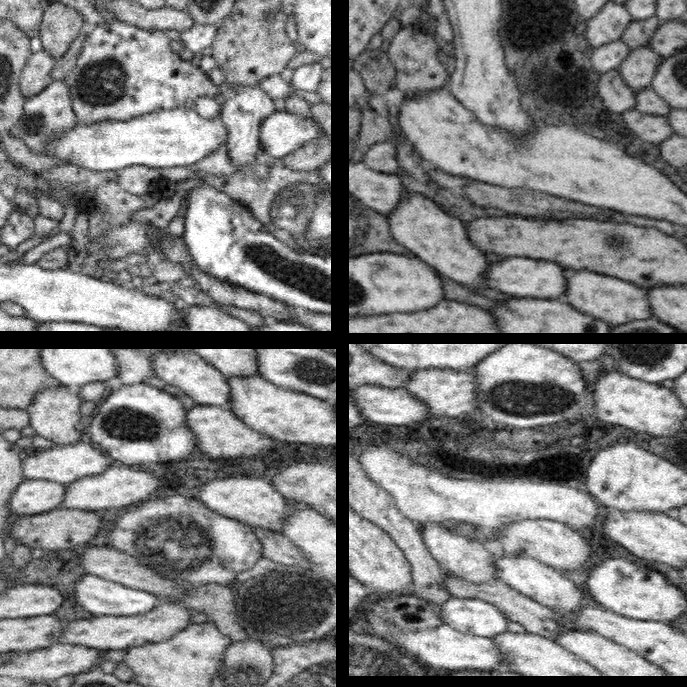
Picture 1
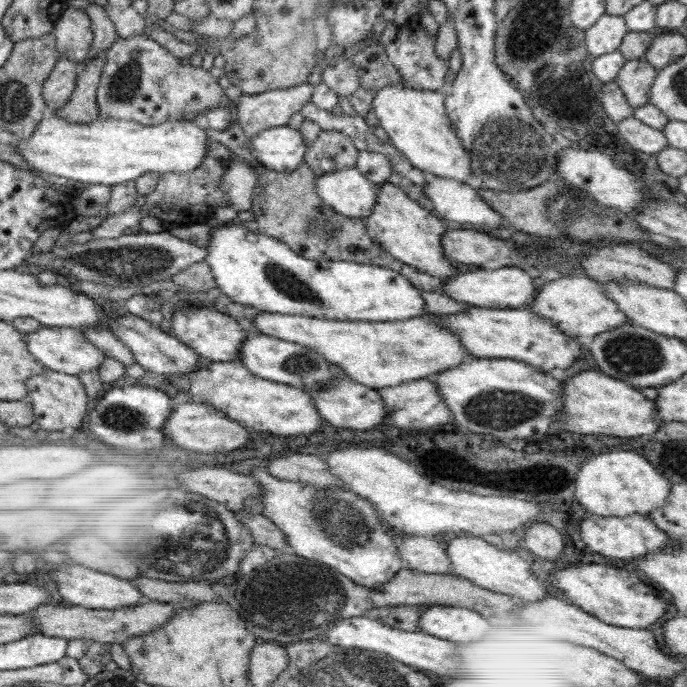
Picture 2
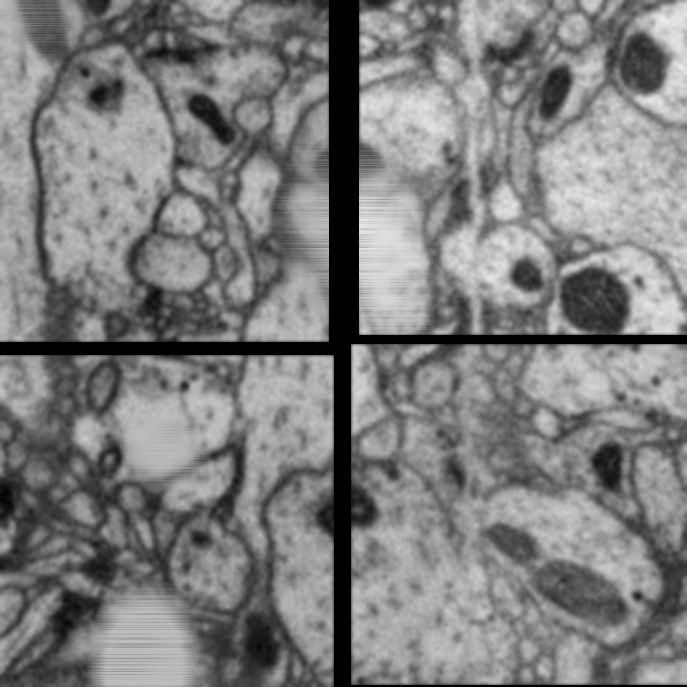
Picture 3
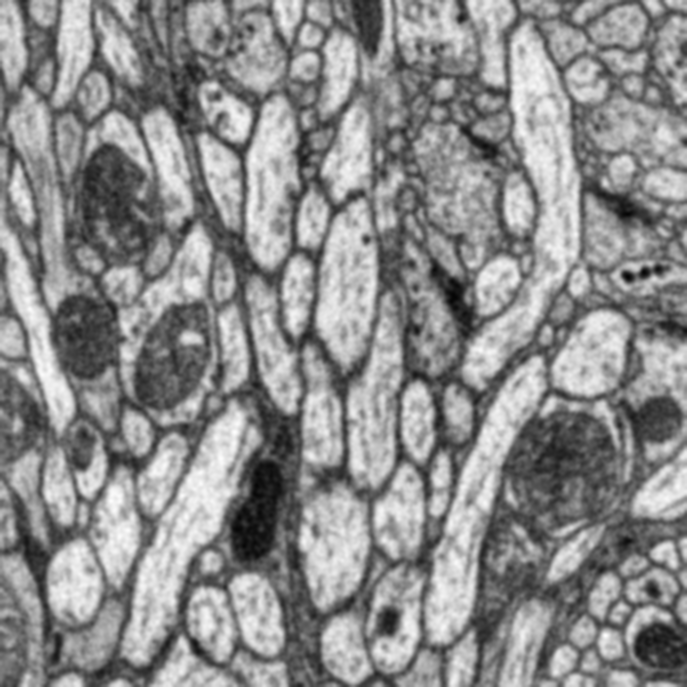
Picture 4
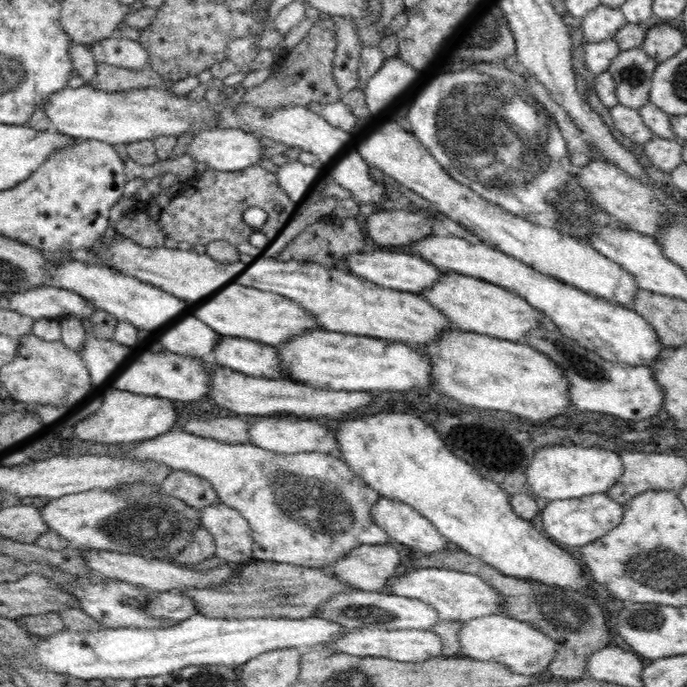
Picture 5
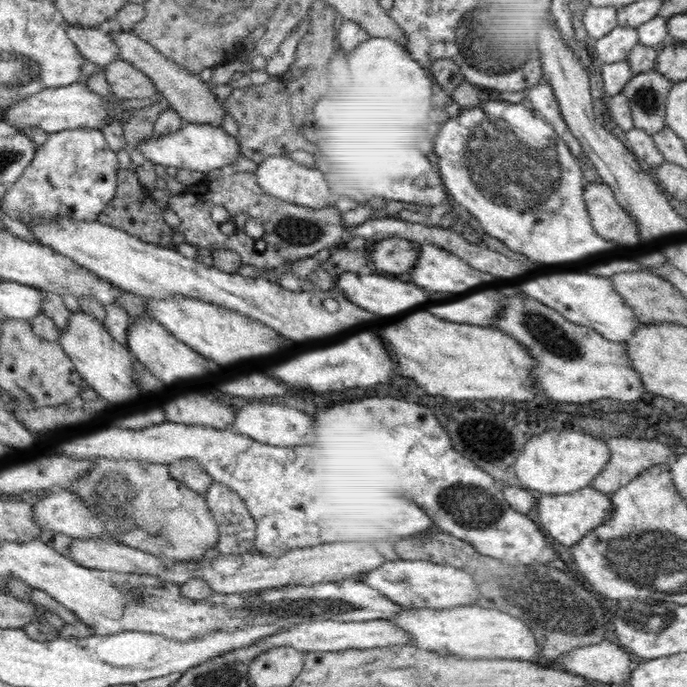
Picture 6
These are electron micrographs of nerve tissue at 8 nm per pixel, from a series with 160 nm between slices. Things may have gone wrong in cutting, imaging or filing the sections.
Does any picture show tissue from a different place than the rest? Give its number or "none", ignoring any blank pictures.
3

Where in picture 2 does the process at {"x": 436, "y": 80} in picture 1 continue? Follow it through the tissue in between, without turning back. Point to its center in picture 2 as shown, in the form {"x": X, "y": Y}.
{"x": 413, "y": 52}

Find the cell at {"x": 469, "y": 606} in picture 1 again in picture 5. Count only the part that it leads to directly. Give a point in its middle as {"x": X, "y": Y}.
{"x": 380, "y": 611}

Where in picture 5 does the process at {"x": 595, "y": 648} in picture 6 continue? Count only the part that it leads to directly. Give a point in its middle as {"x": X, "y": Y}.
{"x": 611, "y": 665}

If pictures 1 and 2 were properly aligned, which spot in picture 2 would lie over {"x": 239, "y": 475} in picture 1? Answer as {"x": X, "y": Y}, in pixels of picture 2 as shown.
{"x": 247, "y": 470}

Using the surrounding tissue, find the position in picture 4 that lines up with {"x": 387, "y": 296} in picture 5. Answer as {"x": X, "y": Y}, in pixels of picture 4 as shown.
{"x": 389, "y": 389}

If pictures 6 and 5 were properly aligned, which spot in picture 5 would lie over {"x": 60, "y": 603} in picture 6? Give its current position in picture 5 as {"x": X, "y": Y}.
{"x": 46, "y": 595}

